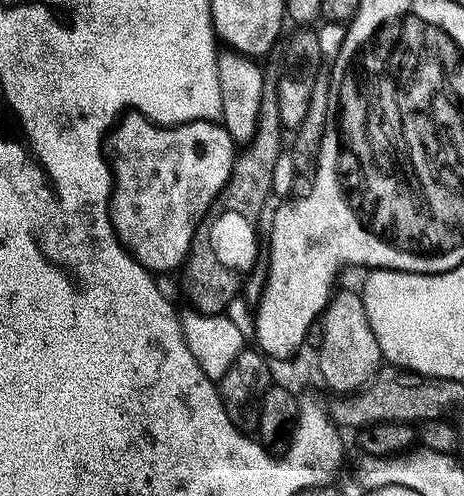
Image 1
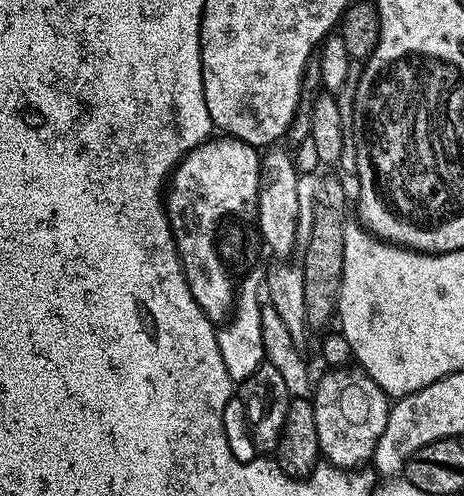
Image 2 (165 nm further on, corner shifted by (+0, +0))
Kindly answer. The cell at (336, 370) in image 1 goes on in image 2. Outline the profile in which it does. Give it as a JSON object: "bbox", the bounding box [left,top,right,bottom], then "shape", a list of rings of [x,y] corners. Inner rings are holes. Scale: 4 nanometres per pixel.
{"bbox":[314,367,390,470],"shape":[[[337,367],[326,374],[314,388],[318,418],[318,438],[323,459],[333,468],[360,470],[373,459],[390,411],[390,398],[359,367]]]}

